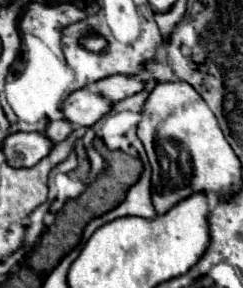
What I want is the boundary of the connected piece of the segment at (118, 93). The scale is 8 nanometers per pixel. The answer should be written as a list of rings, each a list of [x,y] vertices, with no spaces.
[[[115,75],[115,77],[107,77],[107,81],[99,81],[99,85],[95,85],[95,87],[99,89],[99,93],[103,93],[103,97],[117,103],[121,99],[127,99],[127,97],[143,91],[145,83],[139,77]]]

